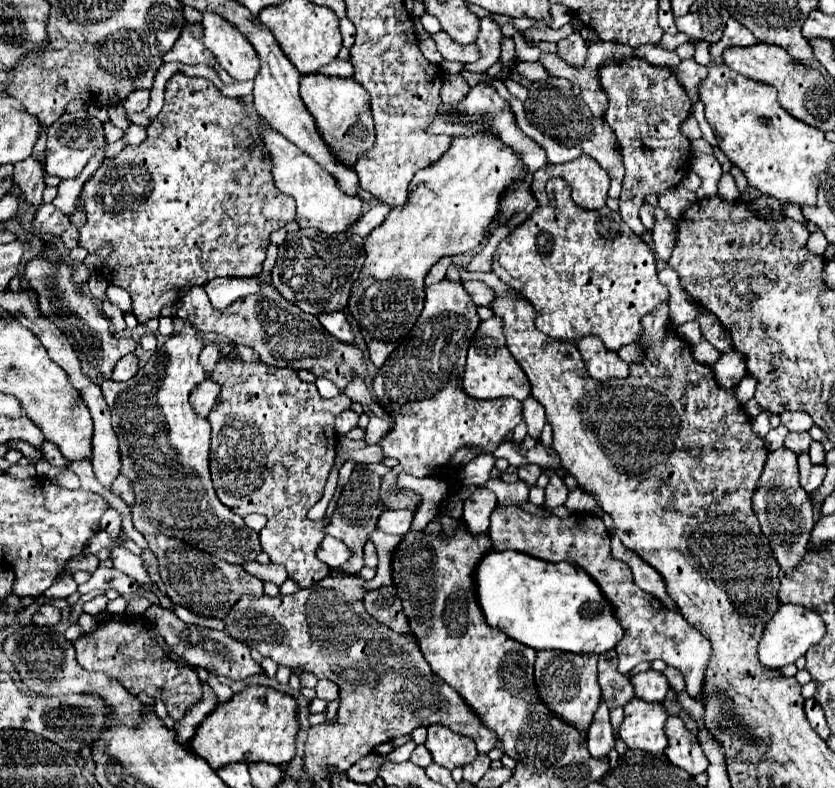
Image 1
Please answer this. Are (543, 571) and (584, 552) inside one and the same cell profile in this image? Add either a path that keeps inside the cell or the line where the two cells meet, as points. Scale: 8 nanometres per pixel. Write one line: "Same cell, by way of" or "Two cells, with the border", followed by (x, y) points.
Two cells, with the border (523, 553), (528, 554), (529, 556), (532, 556), (536, 559), (545, 560), (545, 562), (557, 563), (568, 560), (570, 563), (578, 564), (593, 579)

